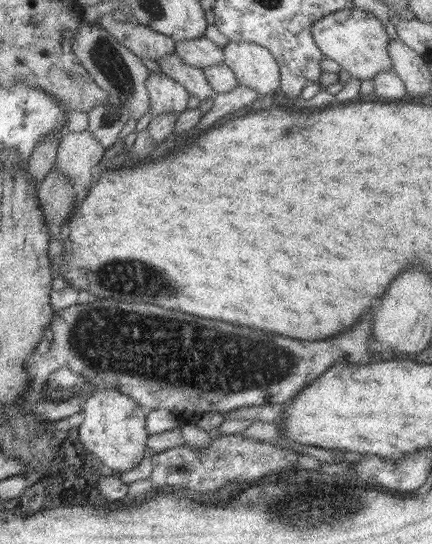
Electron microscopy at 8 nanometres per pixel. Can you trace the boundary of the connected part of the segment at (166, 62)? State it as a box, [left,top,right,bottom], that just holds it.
[156,51,216,101]

